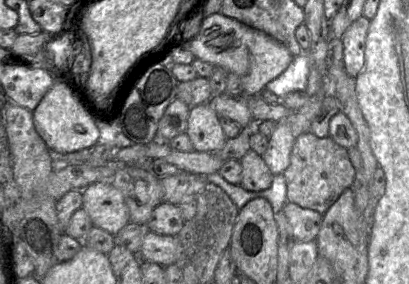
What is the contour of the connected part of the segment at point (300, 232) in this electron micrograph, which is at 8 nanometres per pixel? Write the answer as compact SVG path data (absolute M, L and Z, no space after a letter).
M289 201L284 205L282 212L292 227L295 241L310 242L316 240L322 225L323 214L302 208Z

